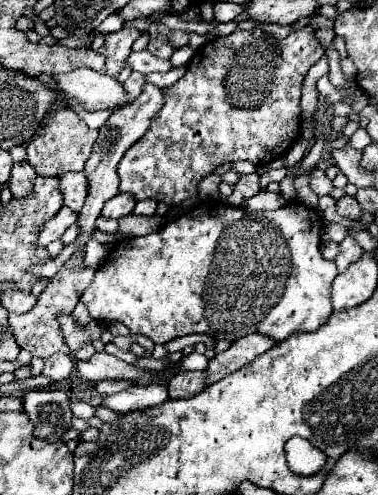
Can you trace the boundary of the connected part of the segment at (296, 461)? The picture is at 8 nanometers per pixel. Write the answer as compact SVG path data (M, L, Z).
M291 437L287 441L285 455L287 455L289 469L301 477L309 477L309 475L319 473L327 463L327 455L301 437Z

